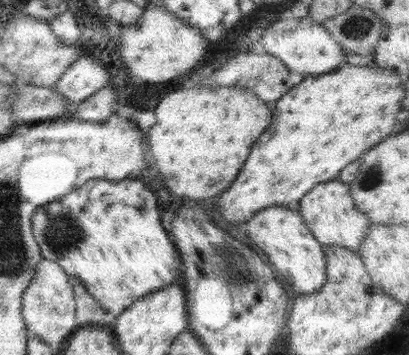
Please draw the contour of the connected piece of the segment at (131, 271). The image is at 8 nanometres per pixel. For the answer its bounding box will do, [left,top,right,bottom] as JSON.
[31,177,182,317]

